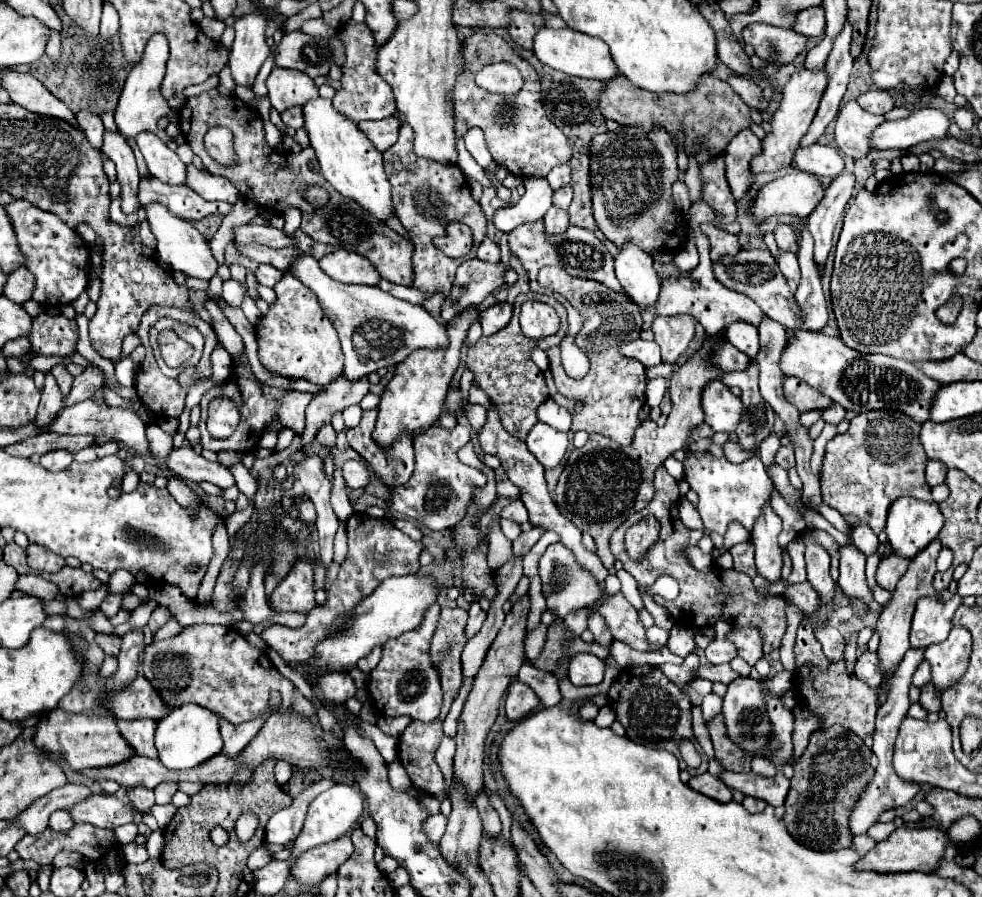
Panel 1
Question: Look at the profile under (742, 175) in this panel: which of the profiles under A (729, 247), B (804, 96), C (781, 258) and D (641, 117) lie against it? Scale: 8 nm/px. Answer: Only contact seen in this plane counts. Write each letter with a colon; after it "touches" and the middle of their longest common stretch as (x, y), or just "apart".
A: apart
B: touches (751, 158)
C: apart
D: touches (734, 136)

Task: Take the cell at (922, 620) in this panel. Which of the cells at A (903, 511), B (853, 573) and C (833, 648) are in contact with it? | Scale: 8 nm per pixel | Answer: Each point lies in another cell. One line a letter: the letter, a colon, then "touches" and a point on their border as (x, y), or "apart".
A: apart
B: apart
C: apart

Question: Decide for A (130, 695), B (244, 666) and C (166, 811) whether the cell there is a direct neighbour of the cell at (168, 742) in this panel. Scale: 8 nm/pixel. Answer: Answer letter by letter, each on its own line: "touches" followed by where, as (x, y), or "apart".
A: touches (166, 715)
B: touches (196, 704)
C: apart

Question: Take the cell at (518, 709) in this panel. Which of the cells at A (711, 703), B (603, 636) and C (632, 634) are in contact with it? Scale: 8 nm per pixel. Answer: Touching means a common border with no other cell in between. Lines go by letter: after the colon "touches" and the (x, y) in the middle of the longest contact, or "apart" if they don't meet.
A: apart
B: apart
C: apart

